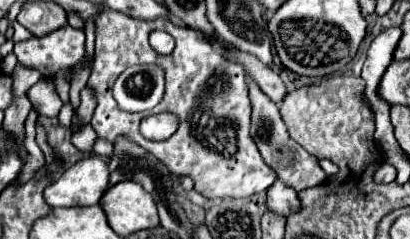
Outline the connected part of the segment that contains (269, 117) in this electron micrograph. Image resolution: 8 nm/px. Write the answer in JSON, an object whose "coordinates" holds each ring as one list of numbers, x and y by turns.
{"coordinates":[[249,80,249,96,251,96,251,104,253,104,253,112,251,112,251,136,263,156,263,160,267,162,269,168,273,168,277,172,277,178,283,180,287,186,295,188,297,192,319,186,325,182,327,174,321,170,319,160,315,156,311,156,307,150,303,150,299,144,295,144,295,140,291,140,287,136,287,128,279,116,279,108,277,104,265,96,257,84,253,80]]}

